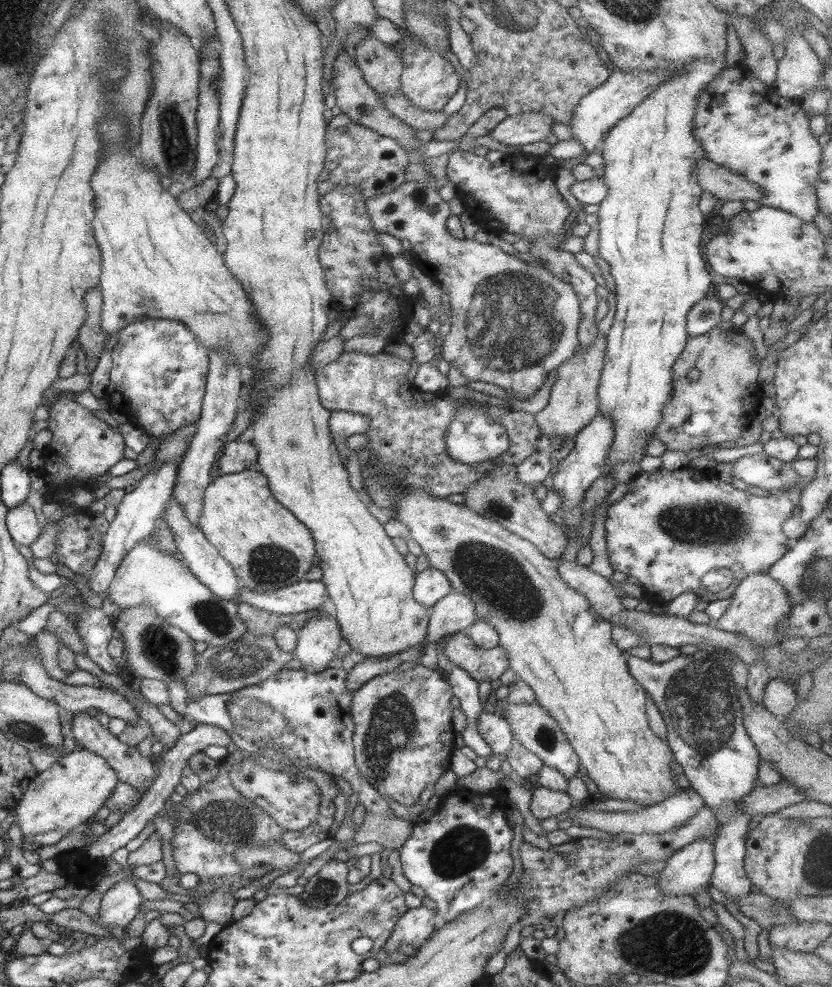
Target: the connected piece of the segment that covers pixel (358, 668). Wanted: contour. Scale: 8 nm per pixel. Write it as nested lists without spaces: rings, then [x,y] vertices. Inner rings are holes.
[[[424,647],[409,648],[404,652],[399,652],[398,654],[387,656],[386,658],[372,658],[371,656],[365,658],[360,663],[356,663],[355,667],[348,672],[347,687],[349,691],[354,692],[356,689],[359,689],[372,677],[394,671],[402,662],[406,662],[414,656],[418,656],[423,650]]]

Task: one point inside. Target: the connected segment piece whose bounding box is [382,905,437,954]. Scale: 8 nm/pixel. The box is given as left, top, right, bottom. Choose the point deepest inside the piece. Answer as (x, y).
(416, 924)

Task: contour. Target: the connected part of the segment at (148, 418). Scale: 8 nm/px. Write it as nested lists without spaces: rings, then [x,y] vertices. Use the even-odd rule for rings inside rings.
[[[147,319],[129,324],[118,333],[118,343],[113,348],[113,367],[110,383],[104,399],[110,410],[127,417],[138,427],[144,429],[152,439],[163,438],[179,428],[196,425],[200,421],[203,398],[207,387],[209,371],[209,350],[200,345],[196,335],[186,324],[174,320]]]

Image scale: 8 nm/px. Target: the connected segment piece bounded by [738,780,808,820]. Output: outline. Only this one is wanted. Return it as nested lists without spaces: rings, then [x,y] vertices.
[[[781,780],[780,783],[766,788],[756,786],[754,791],[740,799],[738,808],[748,816],[748,820],[751,820],[759,814],[764,817],[776,814],[802,801],[808,801],[806,795],[802,795],[802,791],[798,791],[794,785]]]

